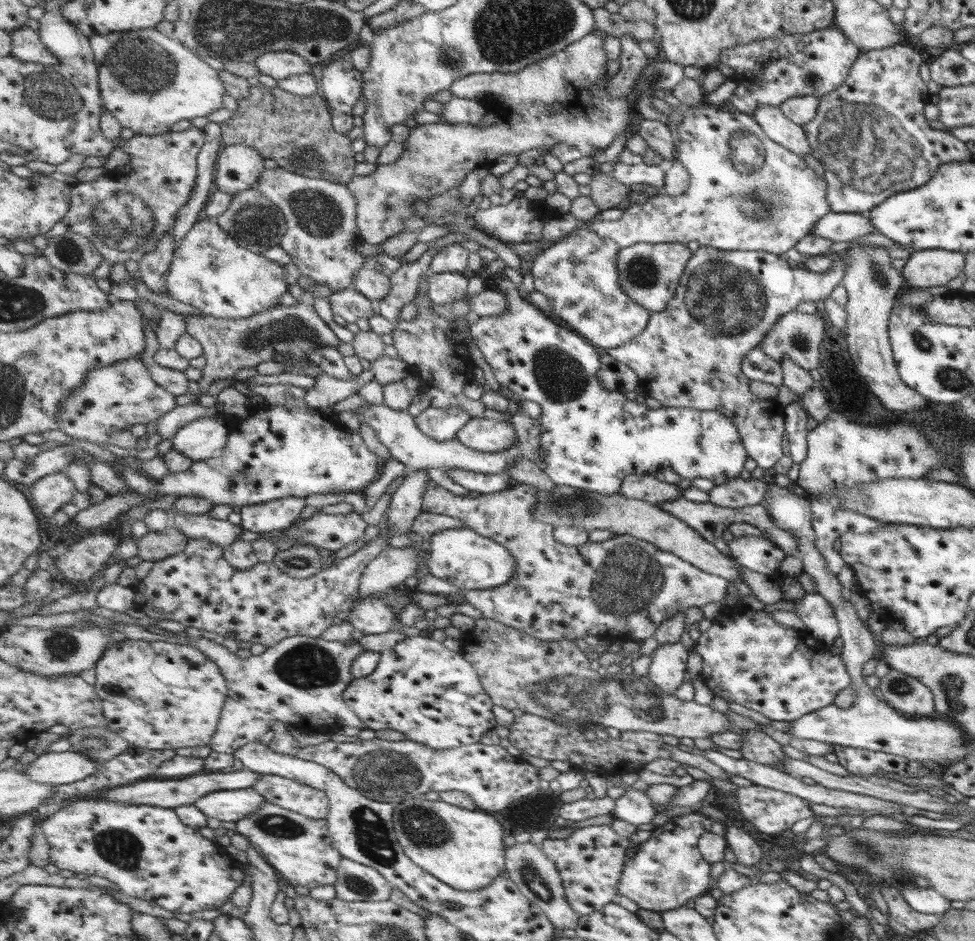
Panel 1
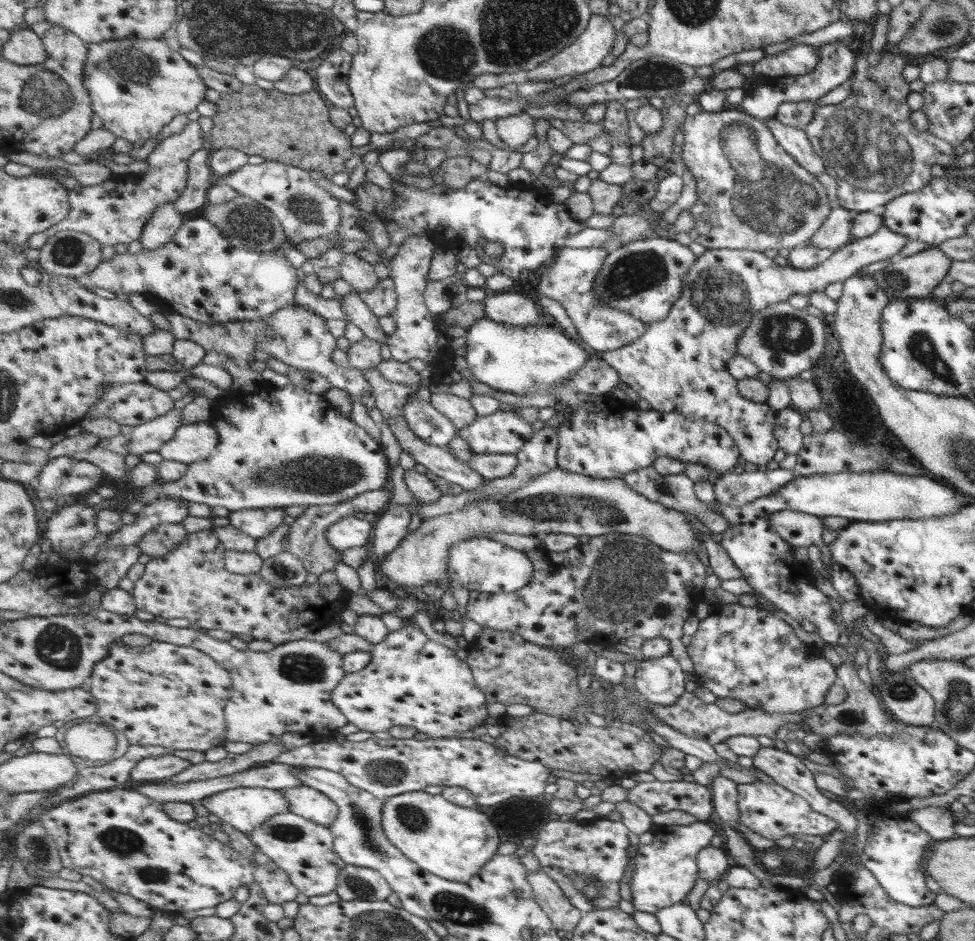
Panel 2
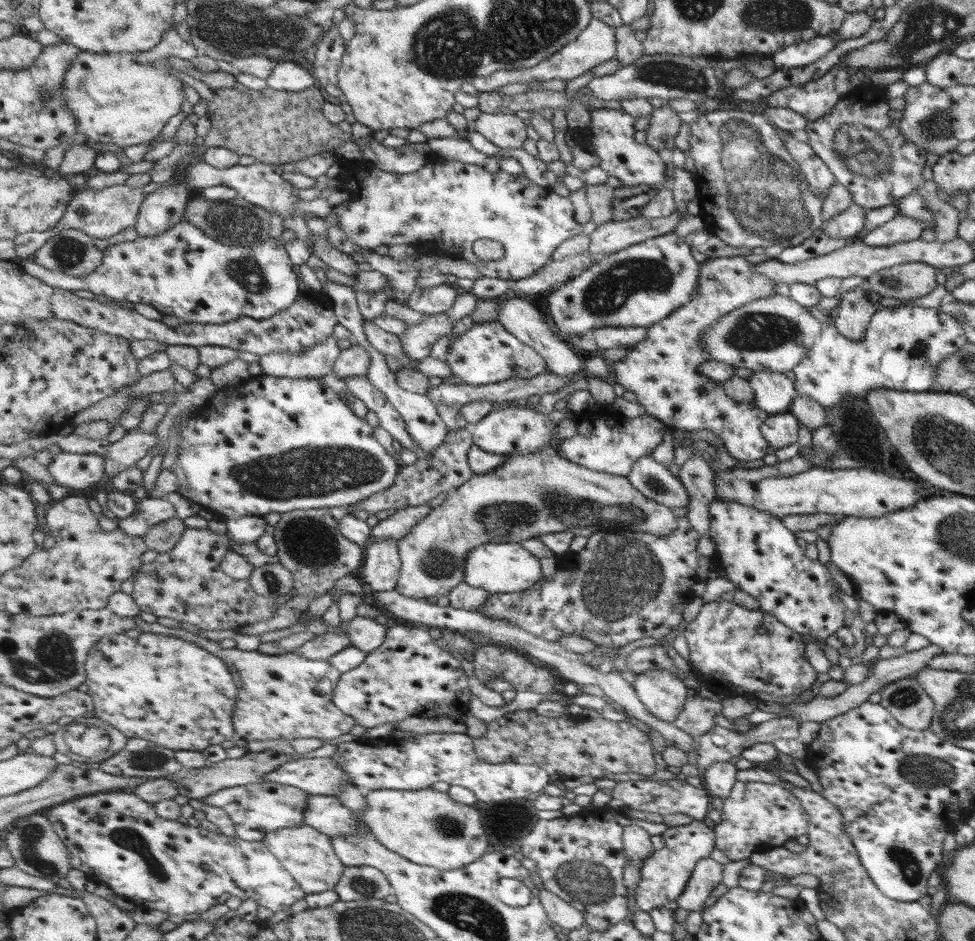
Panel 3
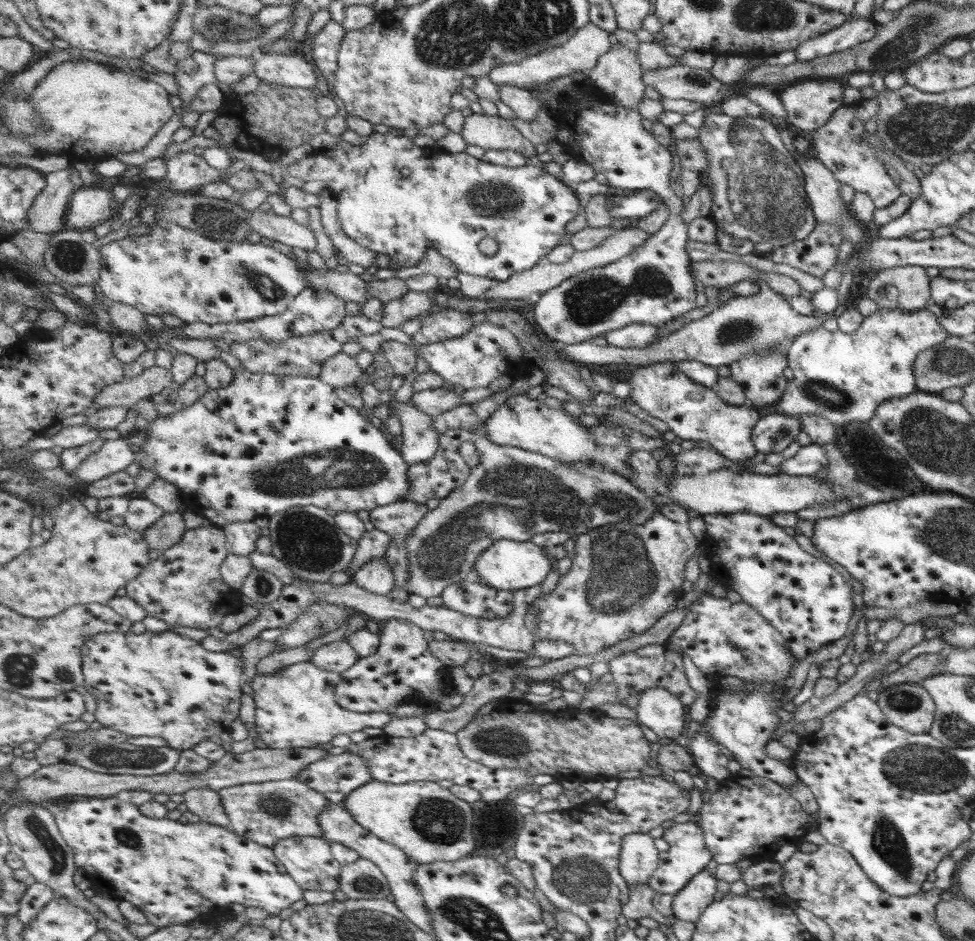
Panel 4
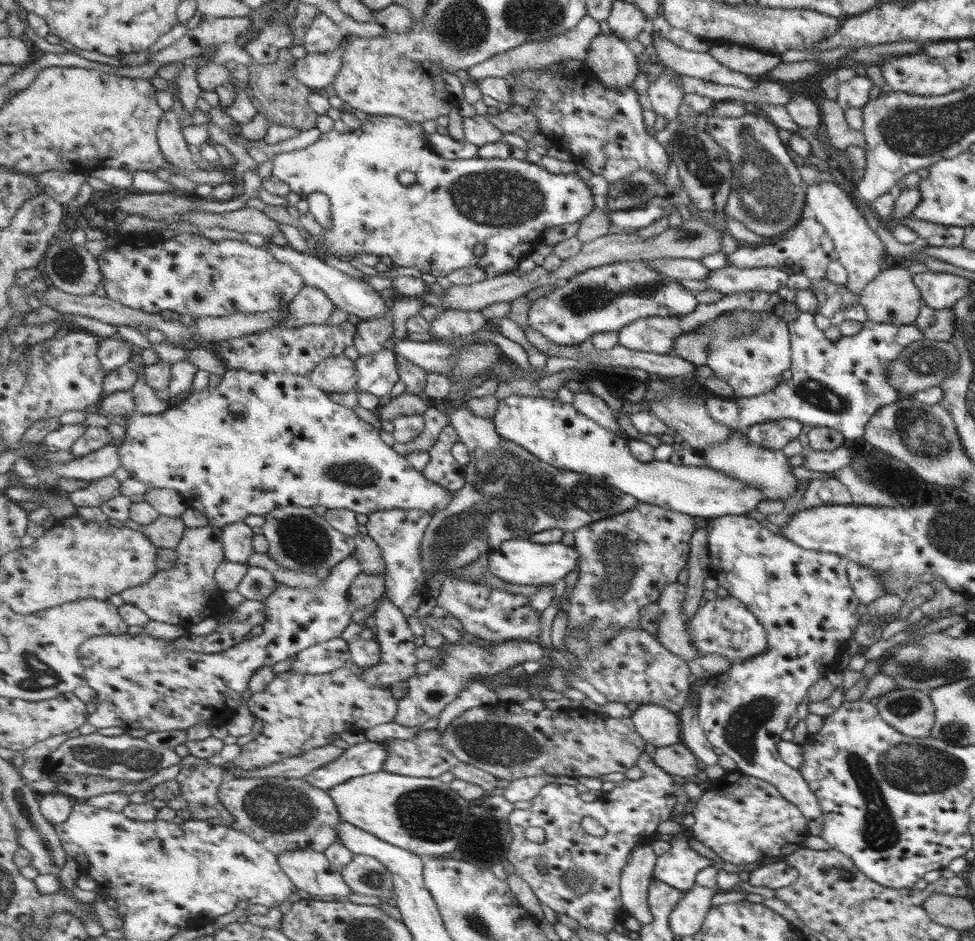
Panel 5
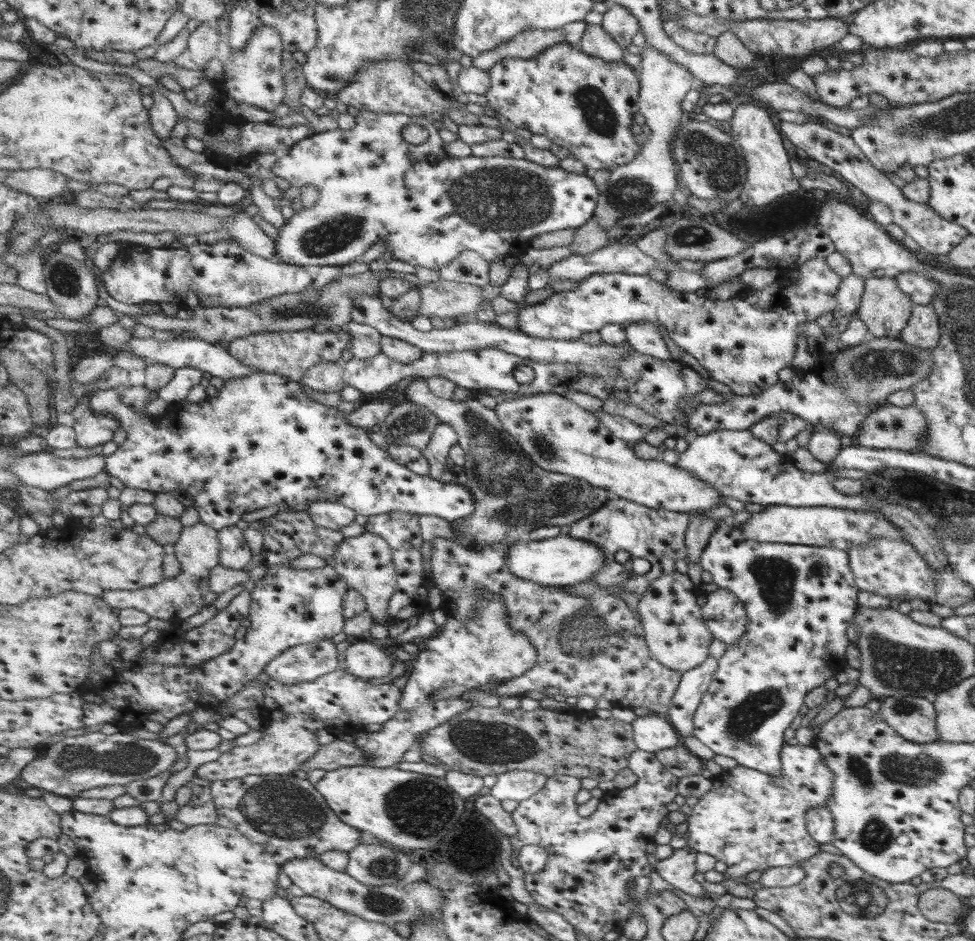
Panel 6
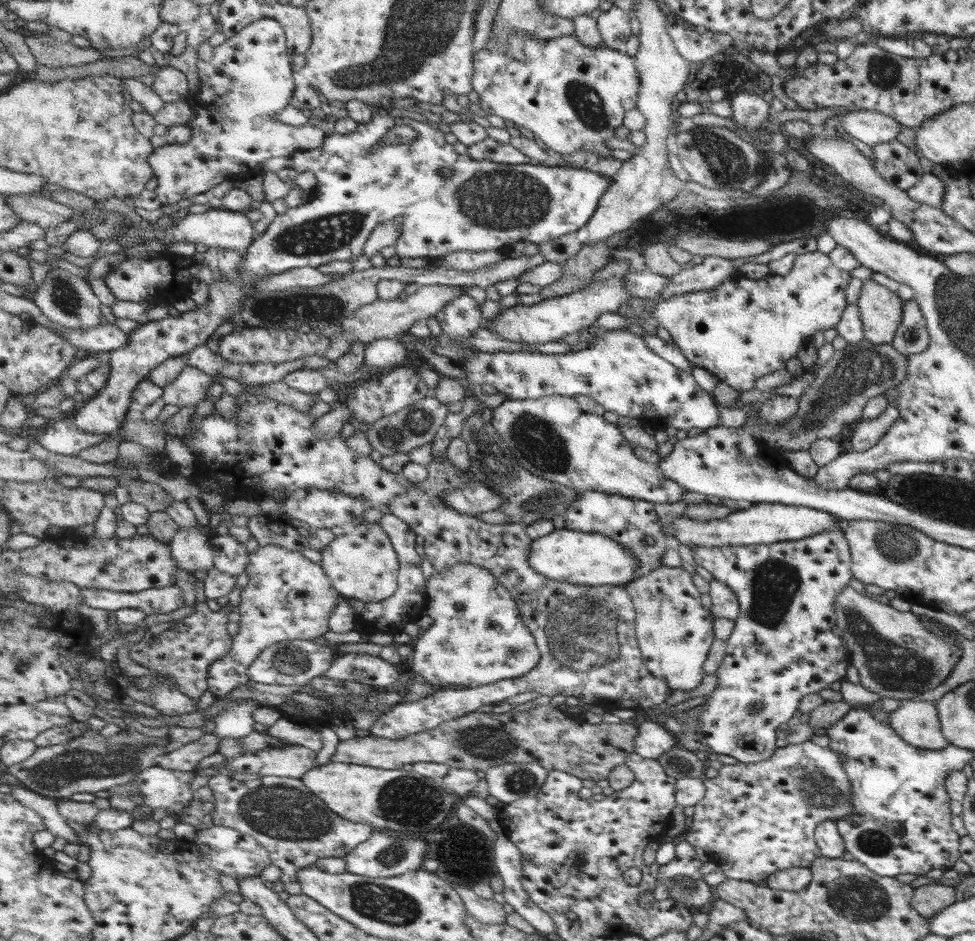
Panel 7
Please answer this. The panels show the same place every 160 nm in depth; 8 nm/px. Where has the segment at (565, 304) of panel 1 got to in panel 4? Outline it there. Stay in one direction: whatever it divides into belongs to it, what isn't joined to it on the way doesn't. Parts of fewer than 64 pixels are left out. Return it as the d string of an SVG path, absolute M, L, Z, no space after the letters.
M635 323L628 327L617 329L604 334L607 344L619 346L621 348L647 347L653 344L657 338L659 326L652 324Z

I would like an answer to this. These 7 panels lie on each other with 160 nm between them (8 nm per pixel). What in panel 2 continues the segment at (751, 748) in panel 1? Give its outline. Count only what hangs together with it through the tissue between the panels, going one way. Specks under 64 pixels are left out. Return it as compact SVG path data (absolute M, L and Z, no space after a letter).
M759 747L757 752L752 756L752 766L765 773L769 778L772 778L775 784L803 798L815 812L832 818L837 823L834 830L843 832L845 838L855 832L857 821L853 814L847 811L847 808L843 805L837 803L837 801L829 800L825 795L822 795L819 789L815 787L812 773L807 770L803 762L799 761L791 753L776 749L775 747Z

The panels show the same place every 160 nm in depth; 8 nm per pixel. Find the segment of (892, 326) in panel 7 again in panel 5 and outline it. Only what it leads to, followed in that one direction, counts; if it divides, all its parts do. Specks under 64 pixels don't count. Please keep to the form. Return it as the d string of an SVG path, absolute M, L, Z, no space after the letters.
M895 267L877 273L858 294L857 302L863 306L867 321L883 324L911 324L923 302L918 288L913 284L912 274L906 268Z

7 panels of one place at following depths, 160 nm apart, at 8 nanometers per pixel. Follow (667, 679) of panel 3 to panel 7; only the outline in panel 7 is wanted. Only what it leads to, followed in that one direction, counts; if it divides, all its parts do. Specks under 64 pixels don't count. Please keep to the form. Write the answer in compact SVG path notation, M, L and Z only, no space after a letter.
M640 720L638 728L636 753L643 758L658 760L659 756L679 744L676 736L671 736L660 720Z

